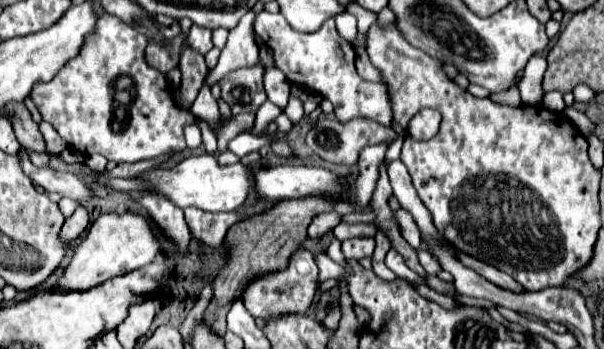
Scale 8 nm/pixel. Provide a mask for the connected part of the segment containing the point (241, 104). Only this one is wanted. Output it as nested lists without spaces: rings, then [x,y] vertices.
[[[243,67],[235,69],[219,81],[221,97],[225,103],[231,103],[231,113],[241,111],[257,113],[261,103],[267,101],[263,89],[263,69],[261,67]]]

